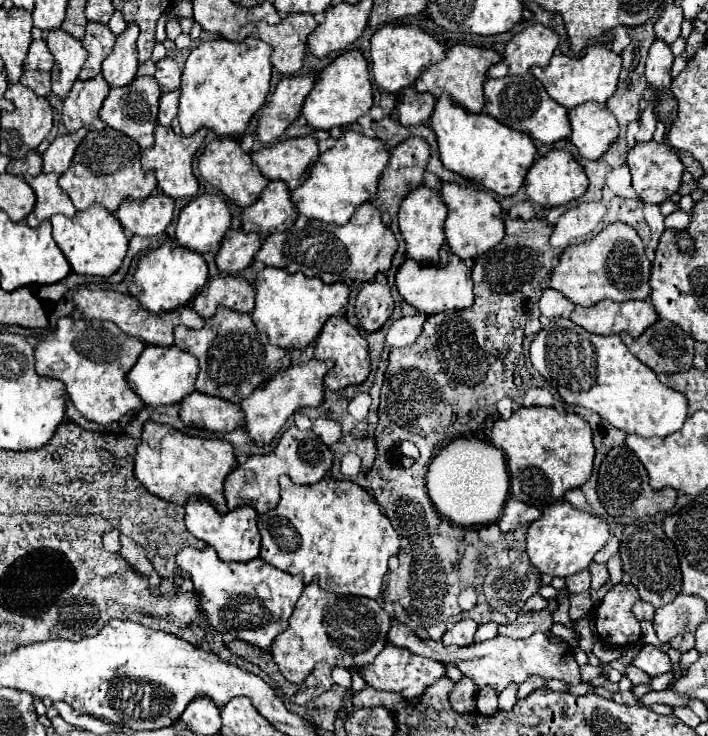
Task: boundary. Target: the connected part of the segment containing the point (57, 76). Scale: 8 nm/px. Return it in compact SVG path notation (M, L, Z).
M54 29L46 37L48 49L54 55L52 67L52 93L64 99L70 93L72 83L78 79L78 73L86 61L86 51L78 39L68 35L62 29Z

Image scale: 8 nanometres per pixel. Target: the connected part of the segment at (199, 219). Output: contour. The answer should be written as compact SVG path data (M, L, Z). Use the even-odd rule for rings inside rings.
M196 195L180 209L176 223L176 243L196 253L216 253L230 227L230 211L222 197Z

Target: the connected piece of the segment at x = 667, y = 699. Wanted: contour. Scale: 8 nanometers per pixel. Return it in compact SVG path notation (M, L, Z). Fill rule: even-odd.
M664 689L664 691L650 691L650 693L646 693L644 697L640 697L638 699L642 705L646 705L646 707L650 707L652 703L664 703L664 705L686 705L688 703L688 697L676 697L676 693L674 691L668 691L668 689Z

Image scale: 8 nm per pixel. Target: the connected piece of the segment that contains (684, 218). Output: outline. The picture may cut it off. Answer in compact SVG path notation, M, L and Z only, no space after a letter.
M679 209L665 217L665 228L685 229L690 223L690 215Z

